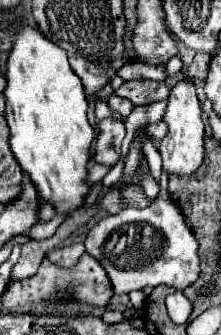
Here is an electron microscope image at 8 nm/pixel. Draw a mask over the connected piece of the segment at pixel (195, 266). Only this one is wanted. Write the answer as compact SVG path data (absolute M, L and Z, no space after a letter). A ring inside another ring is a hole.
M162 170L160 178L160 197L146 209L128 209L118 215L108 215L96 227L90 229L84 245L86 253L90 253L102 267L106 269L114 293L130 293L134 289L142 289L146 285L158 287L168 285L178 291L192 285L200 275L200 257L198 257L198 241L194 239L190 227L184 223L180 211L168 199L168 176ZM126 235L162 235L162 241L152 241L148 245L148 237L138 241L138 249L126 245ZM158 251L150 261L150 253Z

